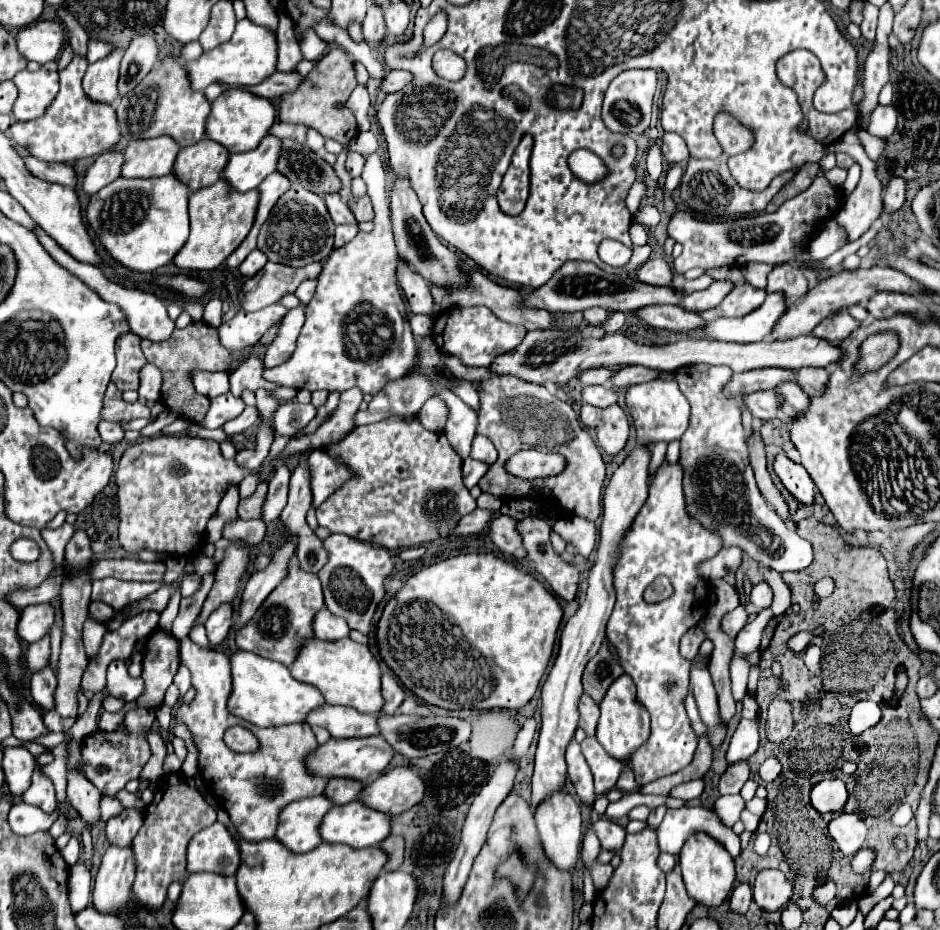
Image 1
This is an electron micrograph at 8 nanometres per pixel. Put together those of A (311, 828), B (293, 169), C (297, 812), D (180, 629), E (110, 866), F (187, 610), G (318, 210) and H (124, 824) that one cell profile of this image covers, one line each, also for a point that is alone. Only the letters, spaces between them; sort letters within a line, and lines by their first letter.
A C
B
D F
E
G
H

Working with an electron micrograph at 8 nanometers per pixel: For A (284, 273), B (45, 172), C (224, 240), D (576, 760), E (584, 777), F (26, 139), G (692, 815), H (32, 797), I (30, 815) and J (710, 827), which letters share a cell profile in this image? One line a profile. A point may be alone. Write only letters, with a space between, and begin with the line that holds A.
A
B
C
D E
F
G J
H
I

